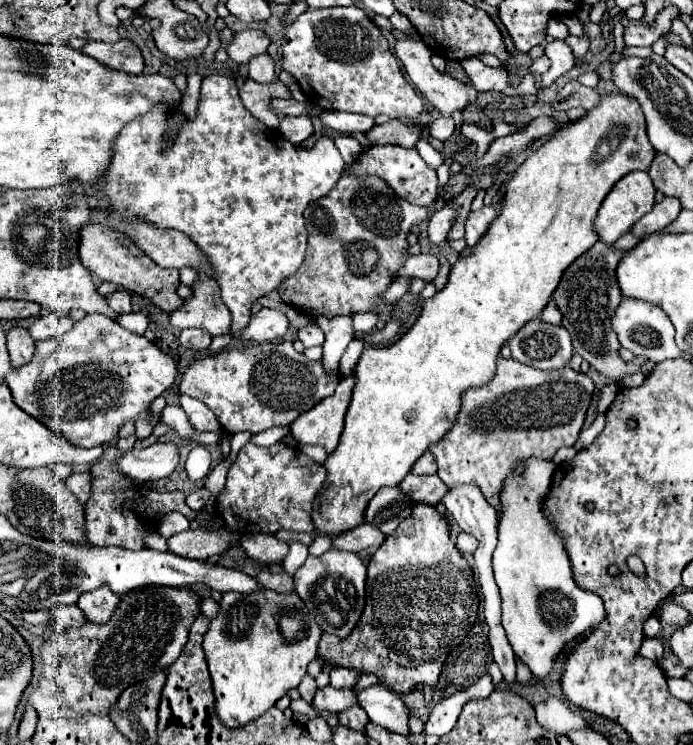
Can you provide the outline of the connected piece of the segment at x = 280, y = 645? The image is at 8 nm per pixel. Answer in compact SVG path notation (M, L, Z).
M264 588L252 594L240 594L240 592L222 594L220 610L210 620L202 642L210 678L212 678L212 690L216 698L214 710L220 722L226 728L240 728L256 720L258 716L262 716L282 696L286 696L290 688L296 688L302 676L306 674L306 666L318 654L320 636L322 636L320 626L316 624L314 616L308 614L308 608L304 606L304 602L296 592L278 594Z

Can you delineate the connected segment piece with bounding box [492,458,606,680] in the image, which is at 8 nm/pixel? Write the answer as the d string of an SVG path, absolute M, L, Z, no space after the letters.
M530 458L520 464L502 490L502 516L498 524L498 546L494 550L494 578L502 598L502 626L514 648L536 680L544 680L566 644L598 626L606 608L600 596L582 590L570 570L562 538L544 518L542 502L550 490L554 462Z

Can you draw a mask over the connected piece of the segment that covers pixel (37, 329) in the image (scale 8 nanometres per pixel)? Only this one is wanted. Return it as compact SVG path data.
M50 312L46 316L36 318L36 322L30 326L30 334L34 340L48 340L52 336L60 336L72 328L72 318L60 312Z

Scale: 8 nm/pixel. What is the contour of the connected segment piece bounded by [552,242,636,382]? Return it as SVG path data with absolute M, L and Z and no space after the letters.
M596 242L588 252L584 252L576 262L572 262L558 288L556 294L552 294L552 300L556 302L558 310L562 312L562 326L570 332L572 336L572 346L574 350L590 362L598 372L608 376L610 380L622 380L626 374L636 372L636 366L632 362L622 362L618 356L620 344L616 334L612 332L610 318L614 316L614 310L618 308L622 296L620 288L616 282L616 266L620 262L624 252L612 250L612 246L604 242Z

